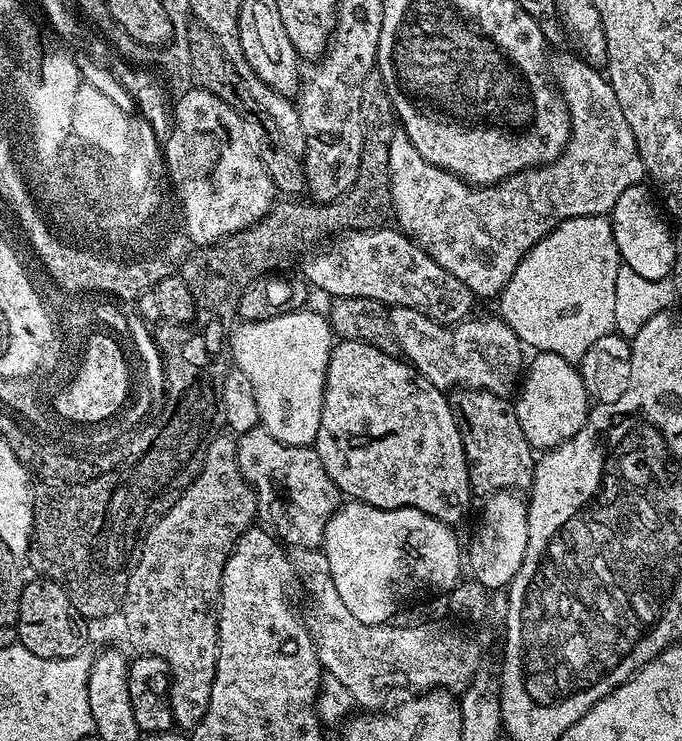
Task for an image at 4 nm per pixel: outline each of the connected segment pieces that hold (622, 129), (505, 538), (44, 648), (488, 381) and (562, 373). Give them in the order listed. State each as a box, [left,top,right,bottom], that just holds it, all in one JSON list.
[[390,56,645,297],[470,490,529,591],[14,578,88,660],[388,307,526,397],[514,352,590,450]]

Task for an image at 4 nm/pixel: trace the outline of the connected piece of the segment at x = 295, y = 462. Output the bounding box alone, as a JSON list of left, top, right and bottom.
[236,426,342,549]

